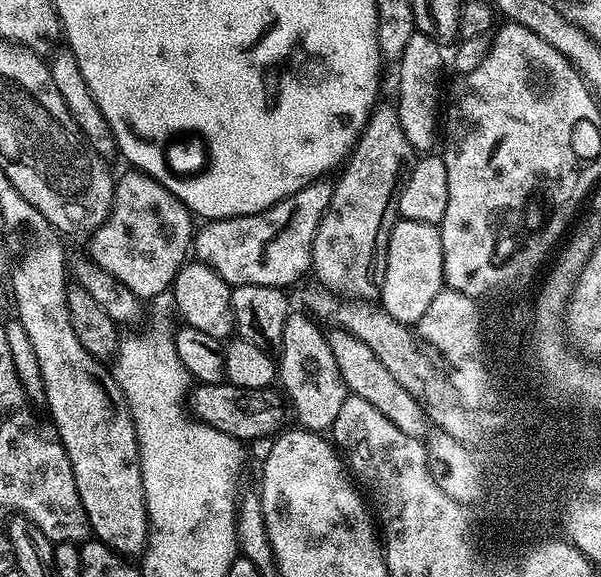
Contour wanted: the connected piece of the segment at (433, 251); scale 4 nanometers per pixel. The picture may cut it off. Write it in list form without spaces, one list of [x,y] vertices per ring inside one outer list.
[[[401,219],[398,222],[394,229],[388,230],[387,271],[379,290],[379,304],[395,319],[413,327],[423,311],[431,307],[431,299],[439,295],[445,284],[443,243],[440,228],[436,225],[419,223],[416,219]]]

